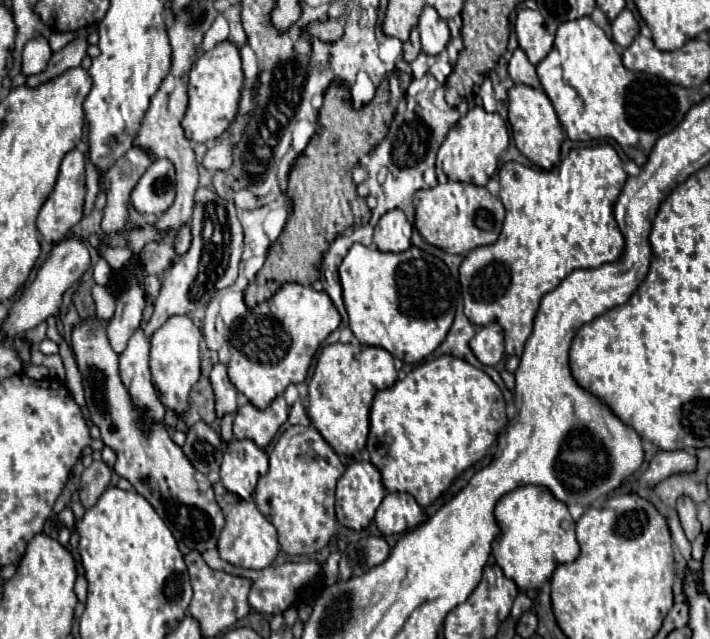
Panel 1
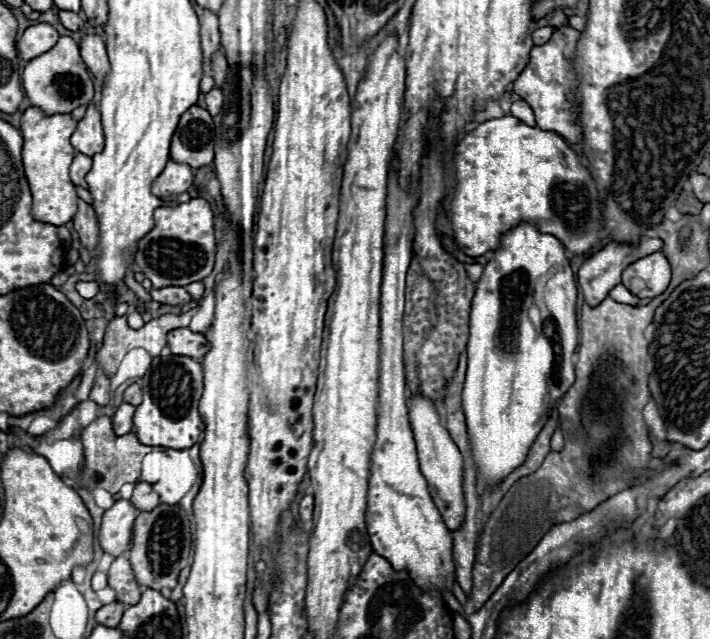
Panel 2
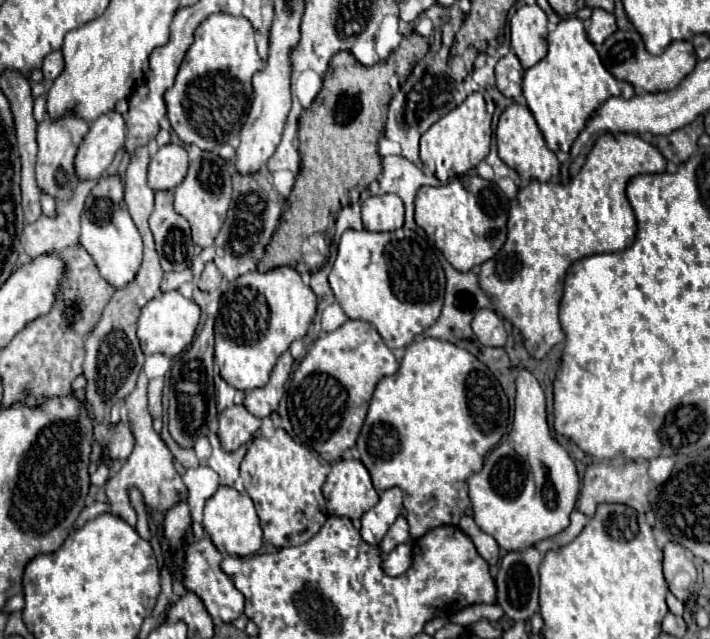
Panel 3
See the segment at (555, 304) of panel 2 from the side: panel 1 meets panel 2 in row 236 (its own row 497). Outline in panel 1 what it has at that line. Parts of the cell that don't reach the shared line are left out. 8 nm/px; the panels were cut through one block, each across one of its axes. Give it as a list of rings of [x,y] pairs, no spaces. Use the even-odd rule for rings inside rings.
[[[528,484],[504,494],[494,508],[494,516],[500,526],[500,536],[496,538],[498,548],[492,548],[492,554],[504,574],[512,578],[520,590],[542,588],[558,564],[574,562],[580,552],[574,534],[574,520],[566,504],[556,500],[544,486]]]

